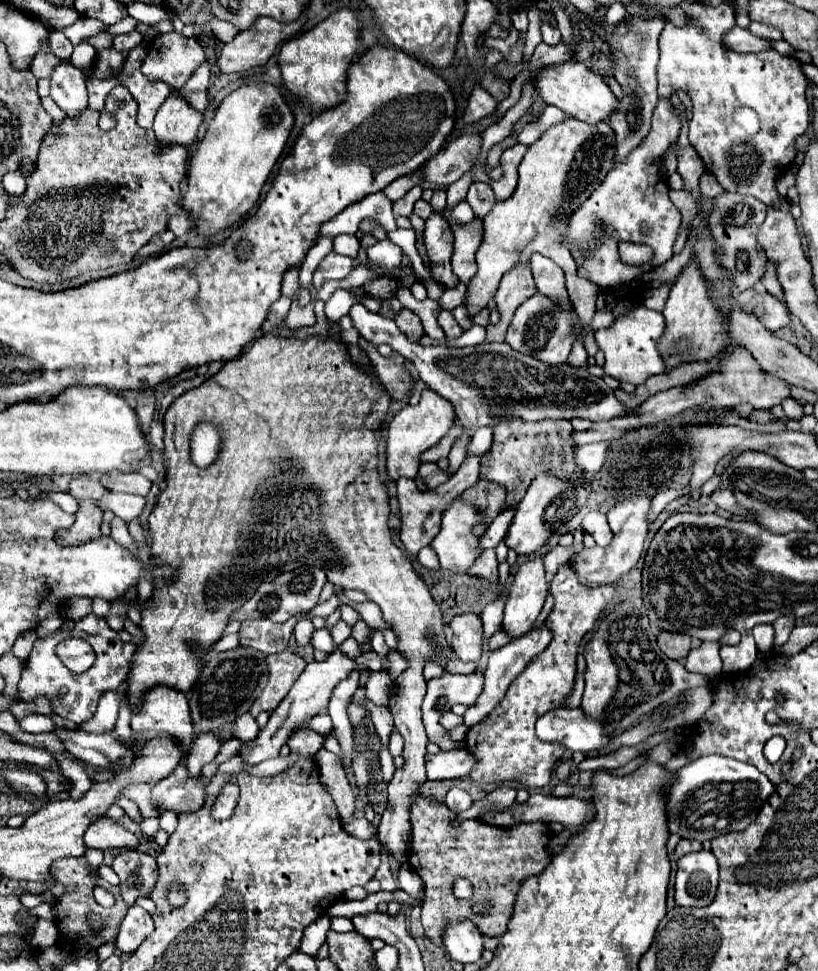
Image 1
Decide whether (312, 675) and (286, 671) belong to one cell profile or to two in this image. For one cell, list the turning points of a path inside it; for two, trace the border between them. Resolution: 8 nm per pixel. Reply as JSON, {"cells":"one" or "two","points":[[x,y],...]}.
{"cells":"two","points":[[273,711],[279,707],[279,704],[291,691],[292,685],[299,679],[302,669],[305,669],[308,664]]}

